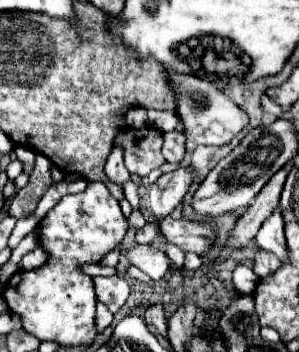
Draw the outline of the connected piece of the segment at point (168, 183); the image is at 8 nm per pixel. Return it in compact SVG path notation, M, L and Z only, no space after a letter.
M178 168L170 174L162 174L156 184L150 186L150 210L156 218L172 214L172 210L182 202L184 194L192 186L194 168Z

